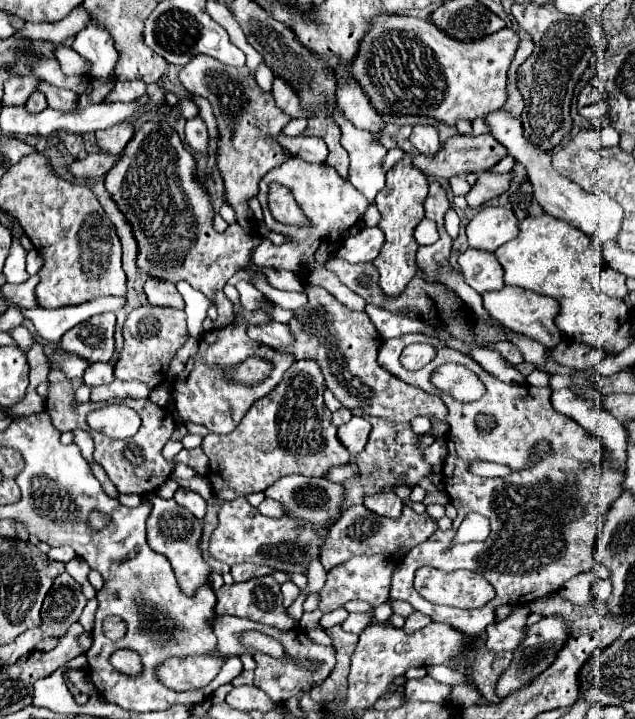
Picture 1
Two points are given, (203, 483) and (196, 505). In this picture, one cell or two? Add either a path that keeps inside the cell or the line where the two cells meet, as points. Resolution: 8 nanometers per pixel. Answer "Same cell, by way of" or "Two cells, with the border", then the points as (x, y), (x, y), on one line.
Two cells, with the border (180, 488), (199, 493), (207, 502)

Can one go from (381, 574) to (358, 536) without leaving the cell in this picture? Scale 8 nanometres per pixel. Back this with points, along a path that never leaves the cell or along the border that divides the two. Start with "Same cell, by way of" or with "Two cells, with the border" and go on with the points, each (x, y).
Two cells, with the border (327, 572), (341, 566), (343, 563), (349, 562), (349, 559), (361, 555), (373, 556), (383, 554), (388, 556), (389, 561), (395, 563)

